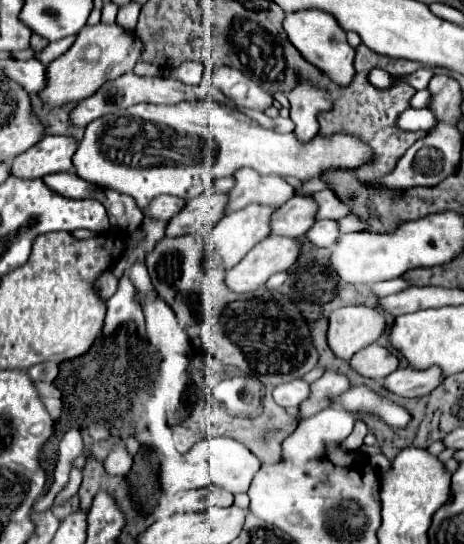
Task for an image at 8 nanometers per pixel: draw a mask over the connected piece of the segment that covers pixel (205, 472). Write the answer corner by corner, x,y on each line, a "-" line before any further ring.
216,437
196,443
184,455
178,455
174,459
162,459
158,465
158,481
162,487
162,495
174,495
186,489
202,489
208,485
238,495
248,491
258,469
260,469
260,461
242,443
228,437

